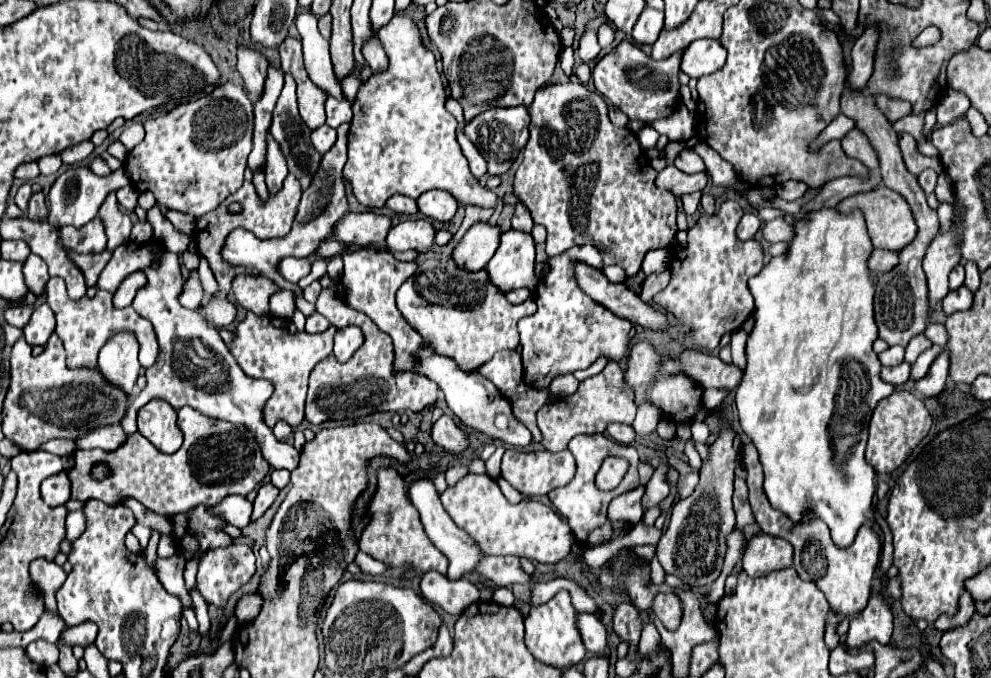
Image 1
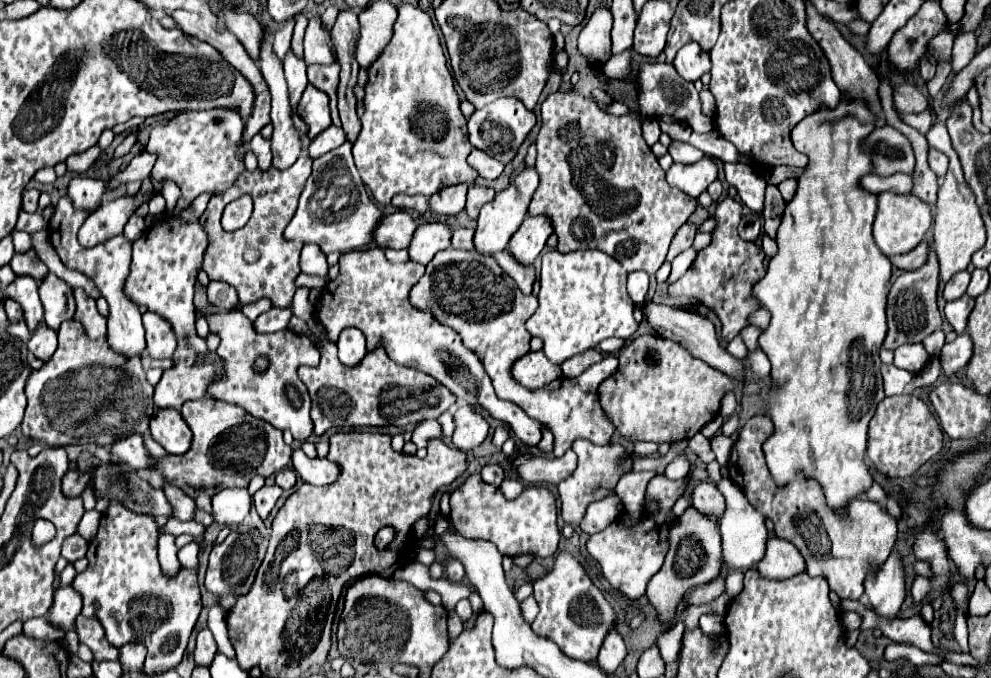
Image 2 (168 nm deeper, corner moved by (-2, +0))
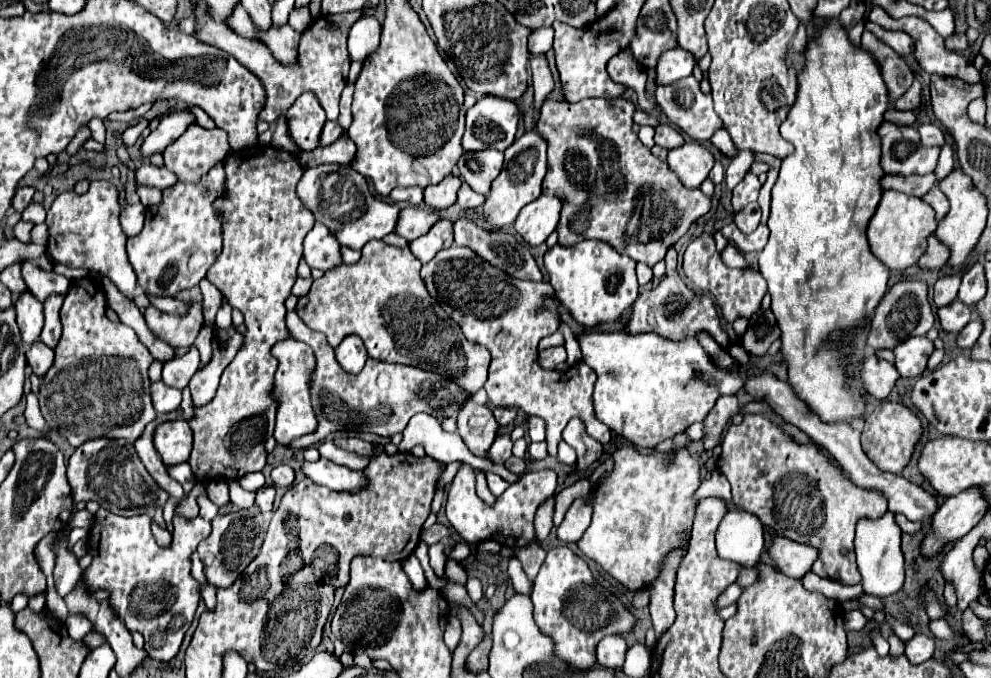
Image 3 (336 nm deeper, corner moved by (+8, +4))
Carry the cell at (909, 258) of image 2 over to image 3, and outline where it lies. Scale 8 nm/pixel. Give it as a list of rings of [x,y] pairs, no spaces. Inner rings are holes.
[[[929,236],[929,238],[927,238],[927,248],[925,248],[923,256],[919,258],[917,266],[919,266],[919,268],[927,268],[927,270],[941,268],[941,266],[945,264],[945,256],[949,256],[947,248],[945,248],[935,236]]]

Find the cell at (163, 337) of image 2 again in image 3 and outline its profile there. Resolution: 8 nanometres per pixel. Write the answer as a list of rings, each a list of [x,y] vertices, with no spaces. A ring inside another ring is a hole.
[[[191,304],[189,312],[185,316],[171,316],[157,308],[147,308],[145,322],[147,322],[149,330],[165,344],[169,344],[173,348],[187,348],[193,344],[199,328],[203,324],[201,304]]]

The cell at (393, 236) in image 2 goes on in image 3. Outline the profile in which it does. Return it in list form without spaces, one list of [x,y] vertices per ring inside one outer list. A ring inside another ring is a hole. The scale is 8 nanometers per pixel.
[[[407,206],[399,212],[397,224],[395,224],[395,234],[403,236],[407,242],[411,242],[417,236],[423,236],[437,220],[439,220],[437,214],[427,208]]]

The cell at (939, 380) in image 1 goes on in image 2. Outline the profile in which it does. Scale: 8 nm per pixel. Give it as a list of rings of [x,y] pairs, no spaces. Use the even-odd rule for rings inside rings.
[[[961,334],[957,336],[951,344],[945,344],[941,350],[941,368],[943,374],[955,374],[957,370],[965,368],[971,360],[971,352],[973,352],[973,344],[971,344],[971,336]]]

